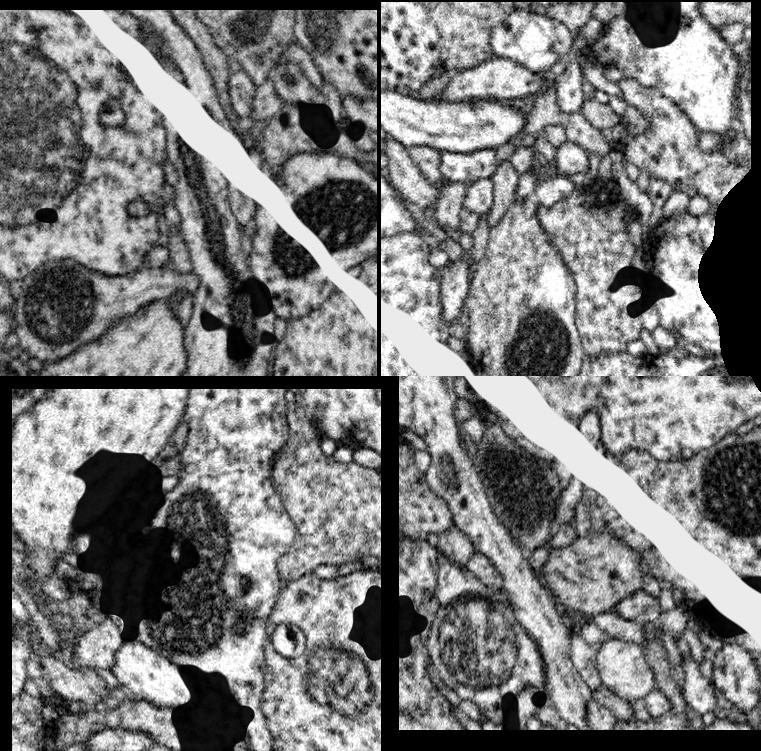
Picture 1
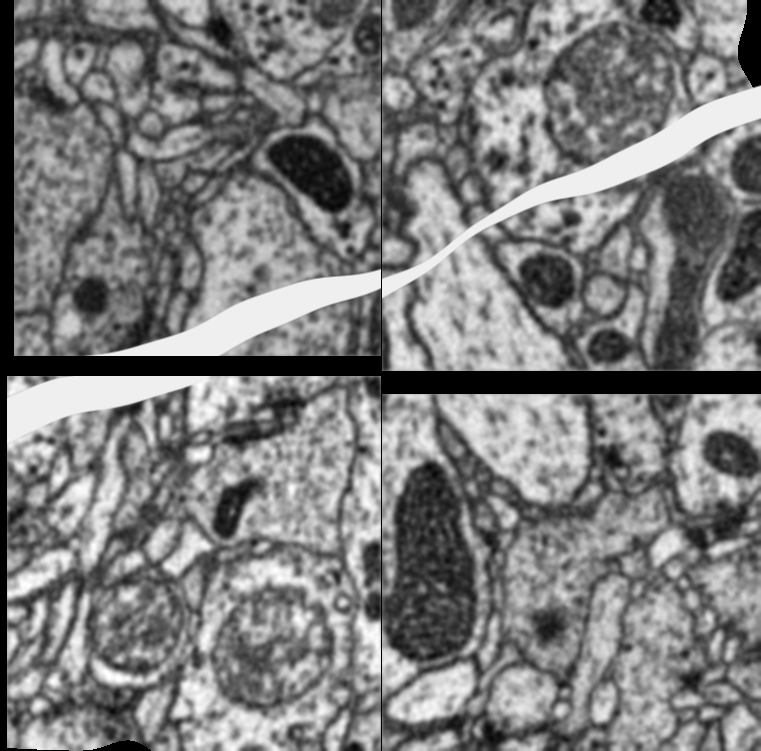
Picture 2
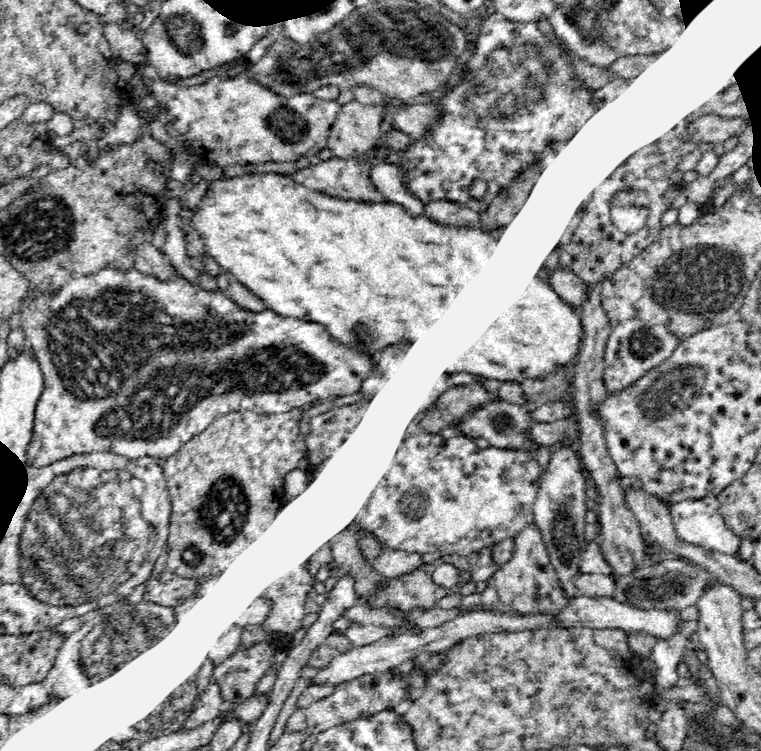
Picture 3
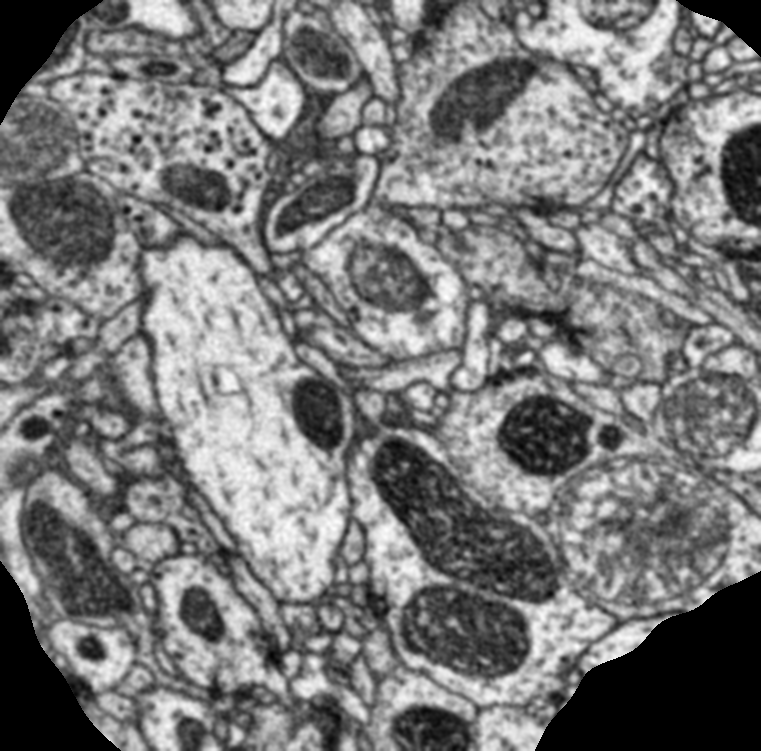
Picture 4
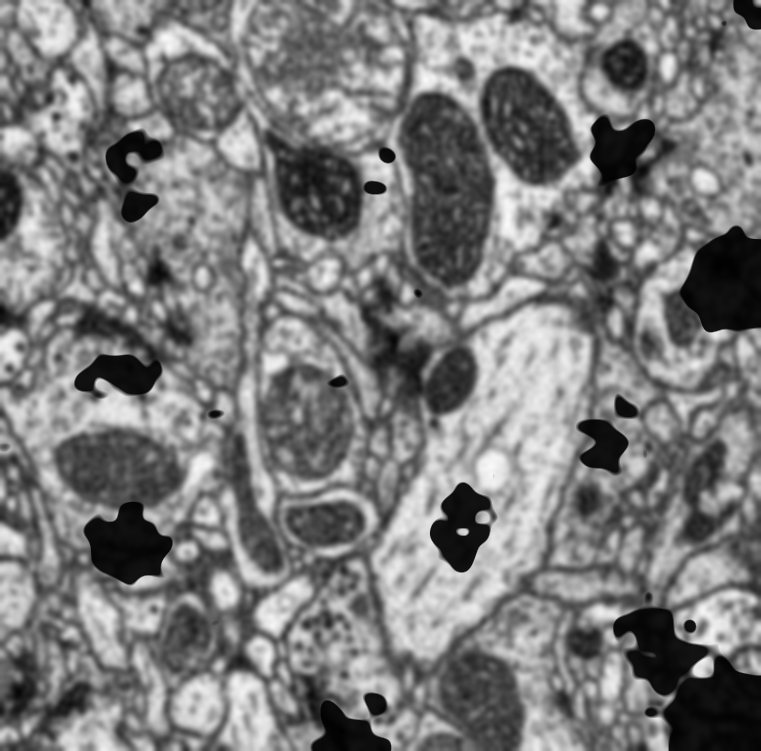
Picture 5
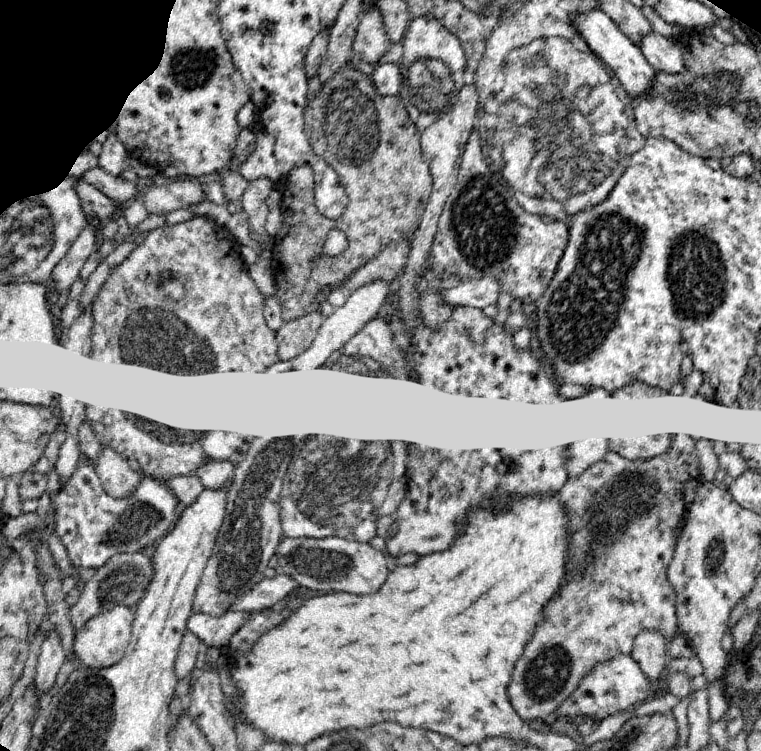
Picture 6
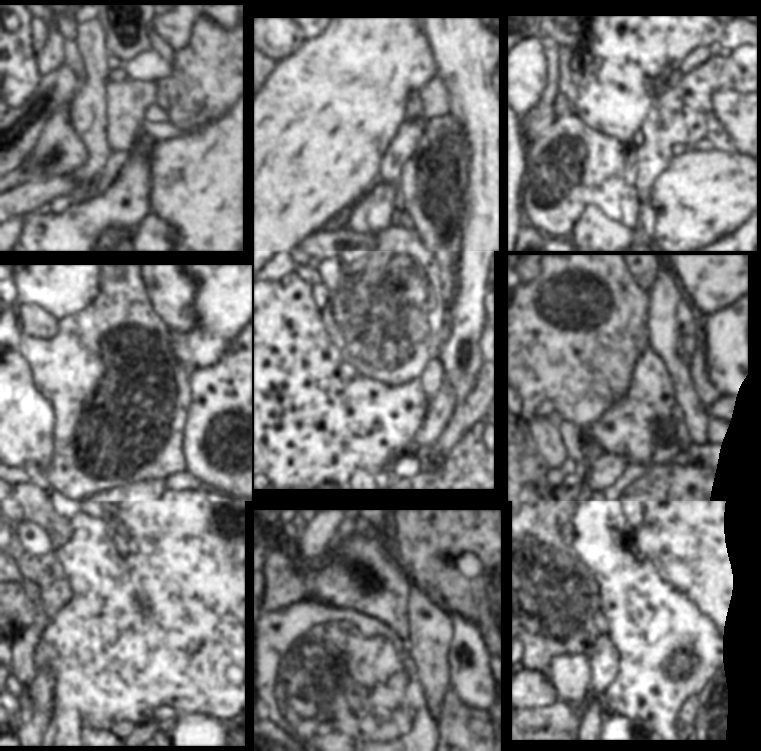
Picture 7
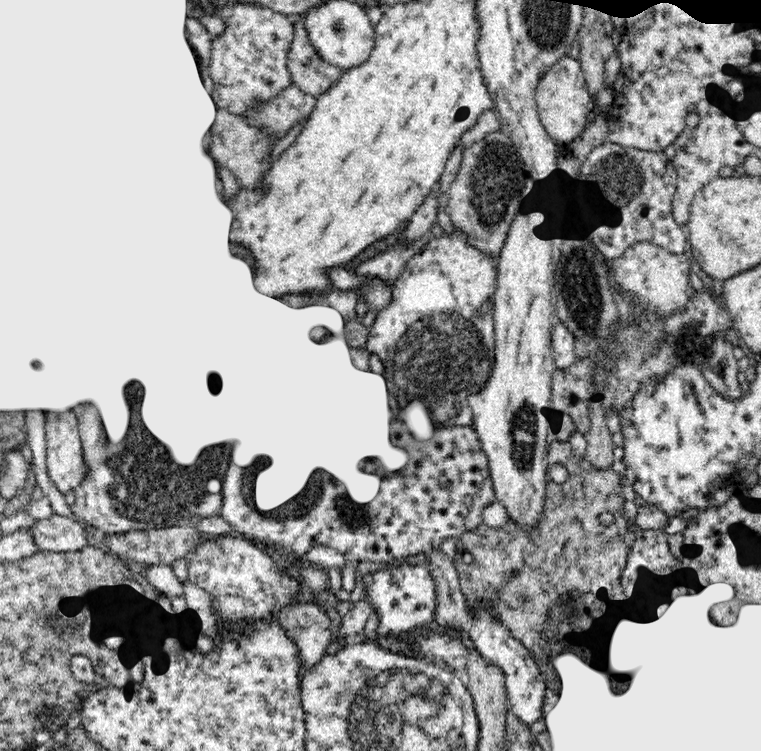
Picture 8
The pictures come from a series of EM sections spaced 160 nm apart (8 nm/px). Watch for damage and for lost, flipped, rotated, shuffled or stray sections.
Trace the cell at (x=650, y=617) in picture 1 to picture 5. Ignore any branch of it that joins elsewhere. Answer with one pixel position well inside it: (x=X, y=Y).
(x=155, y=127)

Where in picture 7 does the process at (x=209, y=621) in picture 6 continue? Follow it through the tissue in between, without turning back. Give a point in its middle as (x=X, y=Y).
(x=402, y=147)

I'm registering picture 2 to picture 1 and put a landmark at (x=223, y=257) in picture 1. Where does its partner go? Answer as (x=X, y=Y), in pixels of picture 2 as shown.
(x=396, y=213)

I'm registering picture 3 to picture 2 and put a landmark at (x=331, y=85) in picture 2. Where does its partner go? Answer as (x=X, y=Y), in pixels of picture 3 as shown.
(x=597, y=395)

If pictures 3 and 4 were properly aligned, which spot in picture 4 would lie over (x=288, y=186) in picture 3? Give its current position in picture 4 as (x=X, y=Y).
(x=242, y=565)

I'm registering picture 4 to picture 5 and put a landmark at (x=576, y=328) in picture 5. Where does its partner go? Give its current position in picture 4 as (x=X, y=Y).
(x=275, y=537)

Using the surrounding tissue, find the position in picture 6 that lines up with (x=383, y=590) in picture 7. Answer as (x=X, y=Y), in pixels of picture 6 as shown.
(x=474, y=194)

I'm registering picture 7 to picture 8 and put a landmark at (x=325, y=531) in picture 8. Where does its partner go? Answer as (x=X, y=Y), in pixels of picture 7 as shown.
(x=265, y=470)

